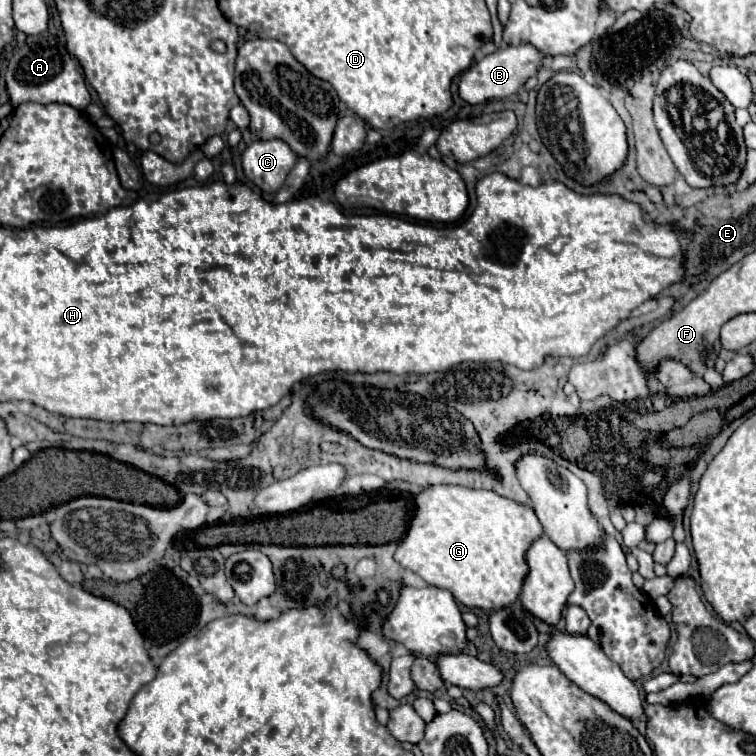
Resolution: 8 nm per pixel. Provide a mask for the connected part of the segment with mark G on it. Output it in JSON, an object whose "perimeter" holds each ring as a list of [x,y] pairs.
{"perimeter":[[[427,486],[425,490],[411,494],[411,498],[415,504],[413,518],[405,538],[395,550],[395,560],[403,568],[415,572],[431,586],[451,590],[455,602],[467,608],[497,610],[519,598],[523,578],[527,576],[527,546],[543,536],[543,528],[531,508],[489,490],[471,490],[463,486]]]}

